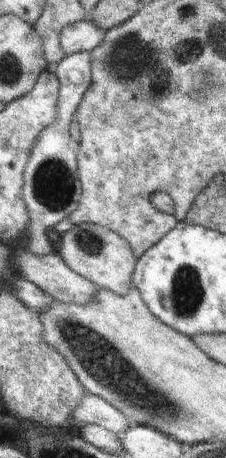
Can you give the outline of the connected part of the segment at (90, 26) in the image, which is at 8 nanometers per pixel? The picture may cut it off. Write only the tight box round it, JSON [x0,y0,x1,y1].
[60,18,106,55]

